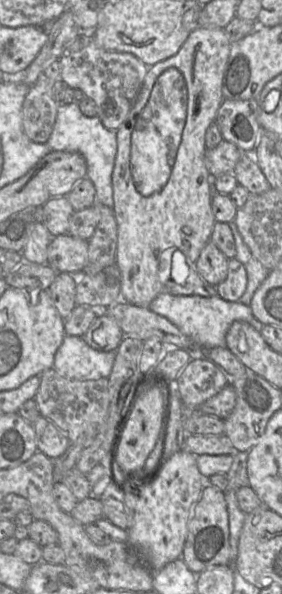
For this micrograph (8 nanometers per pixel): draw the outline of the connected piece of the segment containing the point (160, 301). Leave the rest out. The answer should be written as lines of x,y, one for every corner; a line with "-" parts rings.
167,292
159,294
148,308
172,322
184,335
190,338
195,345
202,348
226,346
226,333
234,321
244,321
252,325
259,332
264,326
253,315
250,306
238,302
229,302
219,296
183,296
171,295

